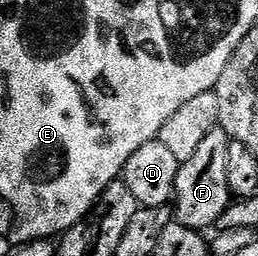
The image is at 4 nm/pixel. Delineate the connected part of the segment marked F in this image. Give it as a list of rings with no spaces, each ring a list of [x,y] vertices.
[[[223,129],[207,132],[207,137],[199,144],[195,156],[181,163],[177,173],[175,218],[182,226],[202,232],[208,231],[208,226],[216,227],[219,216],[223,216],[223,212],[229,207],[233,198],[227,174],[227,160],[231,157],[230,141],[227,132]]]

